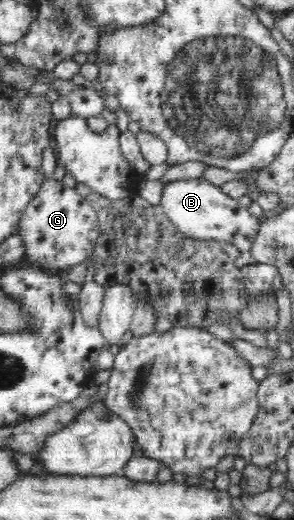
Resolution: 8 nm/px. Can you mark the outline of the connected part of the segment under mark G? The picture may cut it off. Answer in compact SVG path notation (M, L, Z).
M45 178L36 197L22 213L17 233L24 242L24 264L62 274L90 259L101 229L96 210L83 195L75 188L65 187L62 181Z

